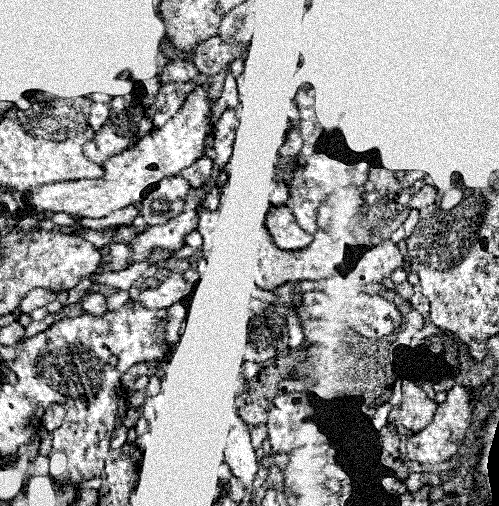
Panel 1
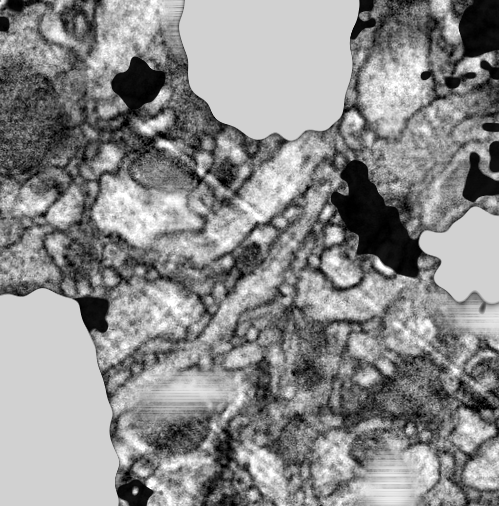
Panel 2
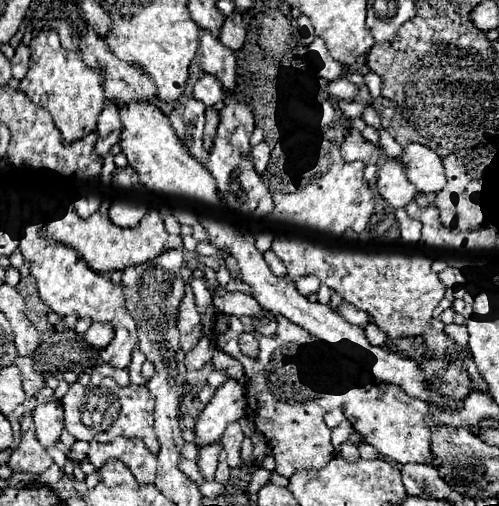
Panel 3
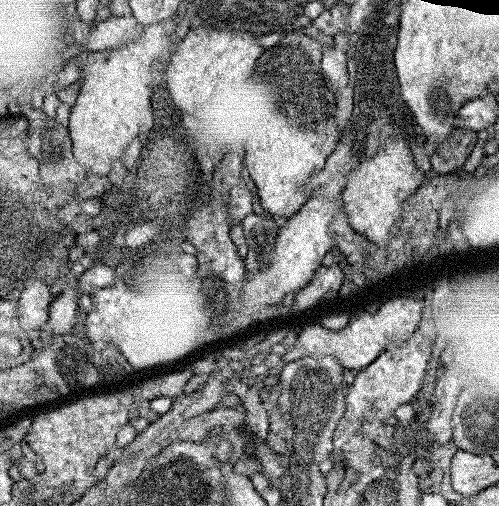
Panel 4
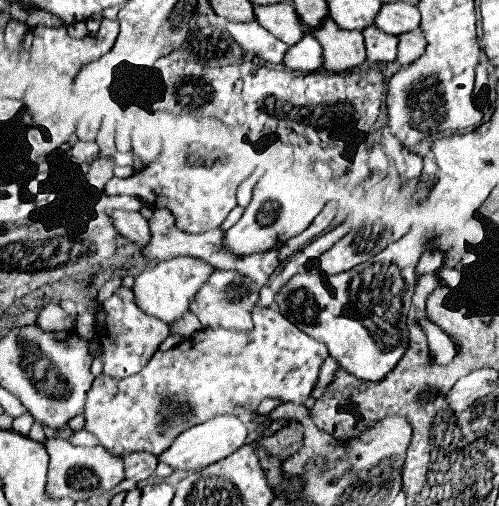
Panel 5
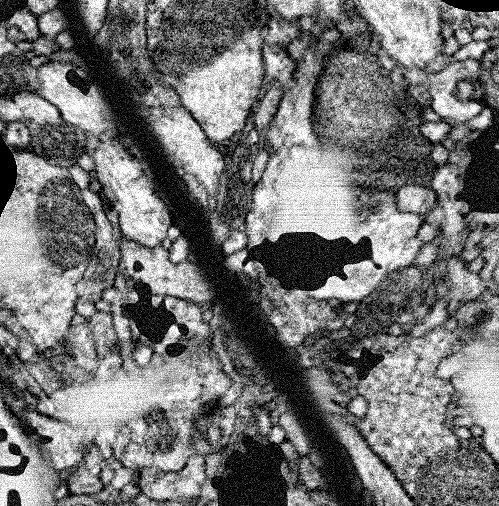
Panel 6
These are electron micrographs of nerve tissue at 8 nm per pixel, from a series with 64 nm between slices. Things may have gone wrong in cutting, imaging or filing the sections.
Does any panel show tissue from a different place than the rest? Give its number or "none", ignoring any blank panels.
5

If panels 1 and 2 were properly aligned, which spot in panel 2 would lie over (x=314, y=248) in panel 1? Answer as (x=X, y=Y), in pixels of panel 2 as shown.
(x=360, y=289)

